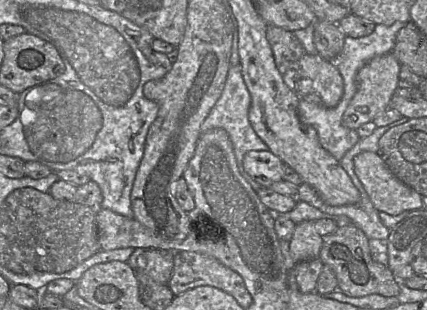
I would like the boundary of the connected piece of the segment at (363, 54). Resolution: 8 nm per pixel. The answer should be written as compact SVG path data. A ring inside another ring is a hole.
M395 22L392 25L376 24L373 32L368 36L360 38L346 36L341 52L333 60L328 60L338 69L344 83L344 94L335 108L335 112L339 114L339 117L343 117L345 110L356 92L356 75L358 71L371 59L392 52L397 33L405 24L402 22Z

